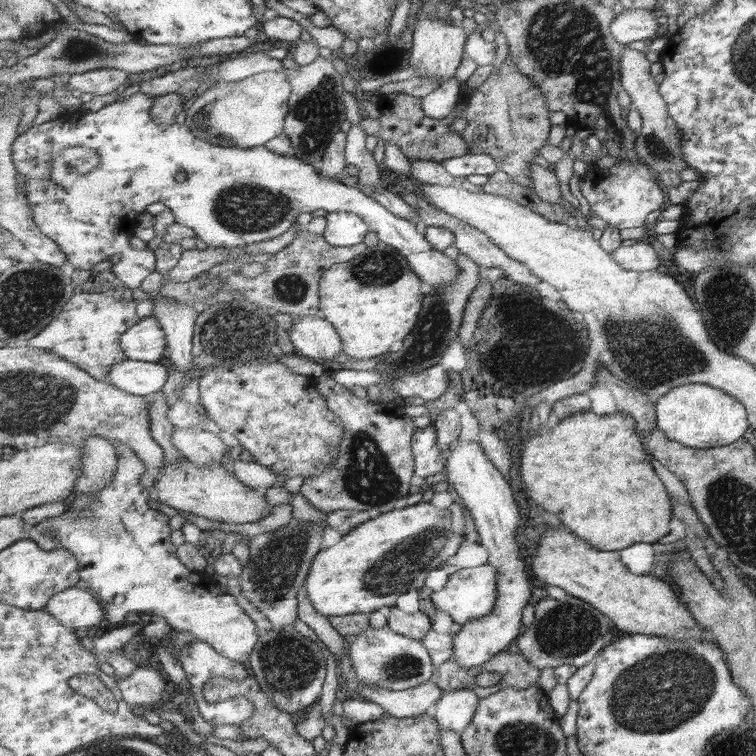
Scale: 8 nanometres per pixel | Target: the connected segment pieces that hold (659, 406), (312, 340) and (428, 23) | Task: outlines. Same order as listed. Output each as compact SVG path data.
M691 383L675 387L655 403L657 424L671 440L689 448L710 449L727 446L745 436L750 420L746 407L727 391L707 383Z
M303 315L290 327L295 353L315 363L331 361L342 354L342 339L335 327L323 316Z
M418 11L415 14L415 29L413 30L412 48L410 50L410 66L417 68L421 78L453 78L457 68L465 57L465 49L469 33L461 26L445 22L437 14L429 17Z

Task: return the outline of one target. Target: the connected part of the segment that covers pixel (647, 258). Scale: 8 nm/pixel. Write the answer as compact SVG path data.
M636 242L632 245L619 245L614 251L614 259L627 270L649 272L666 265L659 260L657 250L651 243Z

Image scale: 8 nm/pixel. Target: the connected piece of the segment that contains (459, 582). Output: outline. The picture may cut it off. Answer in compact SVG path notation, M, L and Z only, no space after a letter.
M489 563L475 568L458 570L451 574L445 588L432 594L433 603L437 608L447 612L453 622L463 626L467 622L487 617L497 604L499 598L499 571Z

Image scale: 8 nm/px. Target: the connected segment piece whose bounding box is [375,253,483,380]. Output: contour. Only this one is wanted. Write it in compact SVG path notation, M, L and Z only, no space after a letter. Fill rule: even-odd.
M460 253L455 259L455 264L459 264L463 271L457 275L457 279L451 285L432 287L431 291L425 295L418 324L415 325L411 335L403 341L403 348L398 352L382 355L382 364L375 367L375 370L383 374L384 378L396 380L407 374L418 374L441 362L443 352L453 342L453 337L457 336L457 330L463 324L463 312L465 312L471 295L481 283L479 272L483 267L479 263Z

